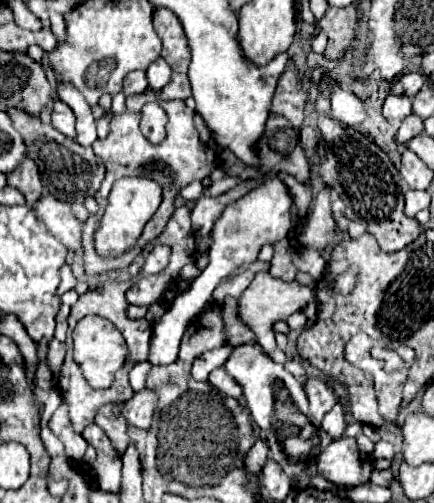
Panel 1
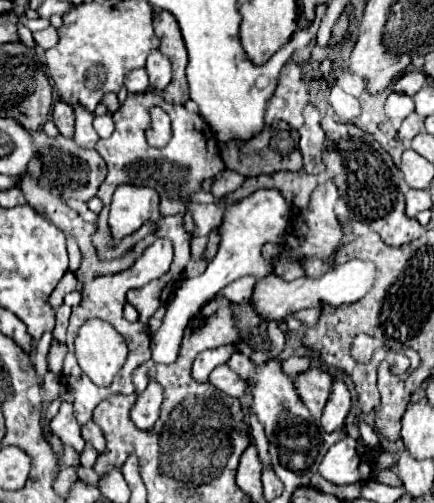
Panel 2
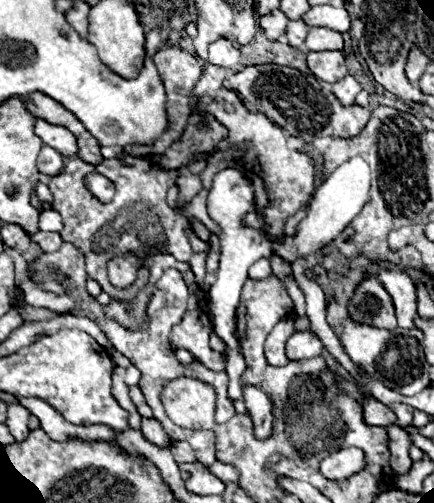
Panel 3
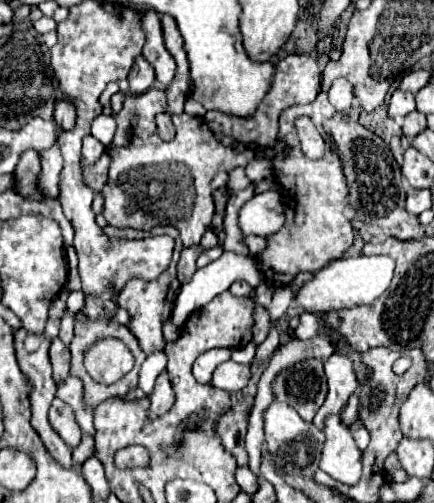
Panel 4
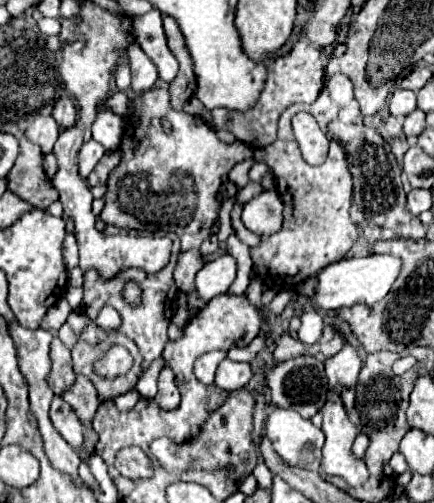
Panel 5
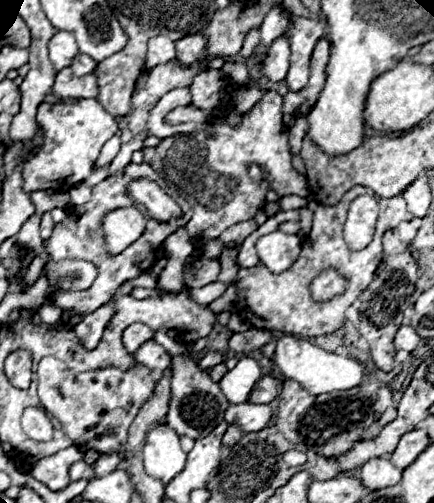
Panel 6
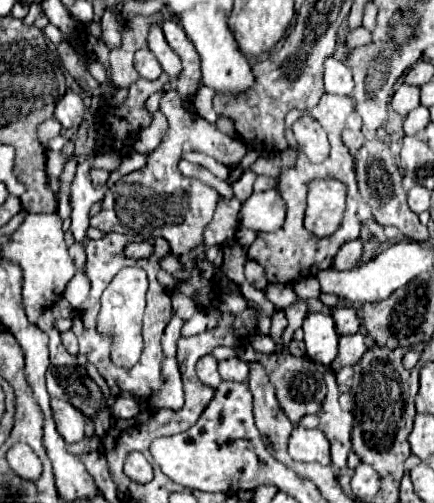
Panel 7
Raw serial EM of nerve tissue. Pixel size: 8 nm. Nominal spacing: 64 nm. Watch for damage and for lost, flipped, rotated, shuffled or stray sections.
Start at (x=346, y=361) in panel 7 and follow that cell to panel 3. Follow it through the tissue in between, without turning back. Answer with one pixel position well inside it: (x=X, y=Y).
(x=401, y=287)

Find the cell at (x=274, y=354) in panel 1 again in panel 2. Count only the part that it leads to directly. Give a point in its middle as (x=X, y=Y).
(x=274, y=299)

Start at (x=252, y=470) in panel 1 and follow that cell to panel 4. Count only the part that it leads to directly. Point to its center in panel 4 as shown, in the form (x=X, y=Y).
(x=249, y=482)

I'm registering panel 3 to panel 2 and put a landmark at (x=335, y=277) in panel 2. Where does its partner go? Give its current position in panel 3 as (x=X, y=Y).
(x=326, y=200)

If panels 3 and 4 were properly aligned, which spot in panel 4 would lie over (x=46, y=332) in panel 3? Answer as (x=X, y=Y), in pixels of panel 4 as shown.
(x=32, y=212)

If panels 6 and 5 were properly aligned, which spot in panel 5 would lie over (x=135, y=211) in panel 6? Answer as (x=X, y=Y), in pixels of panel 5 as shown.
(x=128, y=272)

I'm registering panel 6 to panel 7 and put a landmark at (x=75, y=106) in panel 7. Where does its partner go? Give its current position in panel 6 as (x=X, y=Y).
(x=198, y=49)

